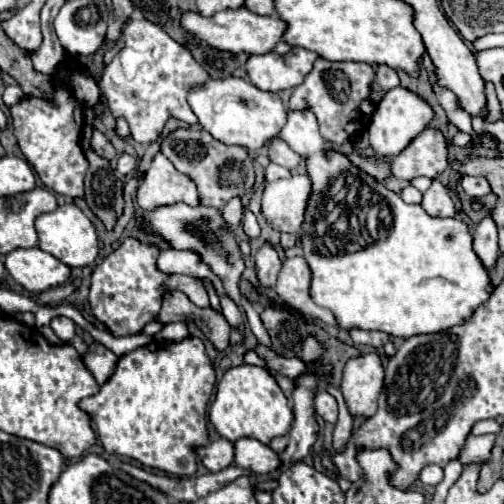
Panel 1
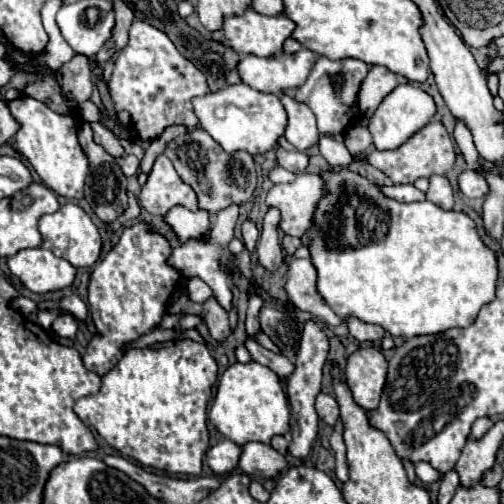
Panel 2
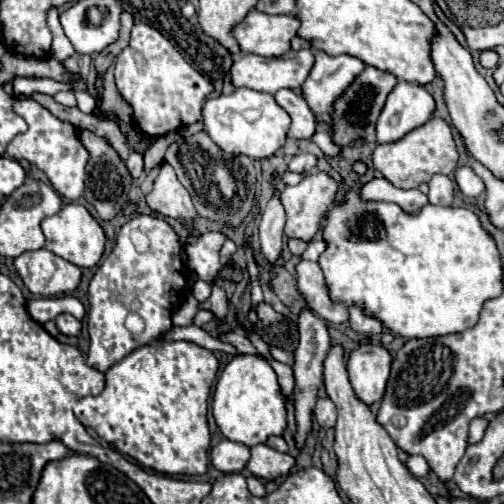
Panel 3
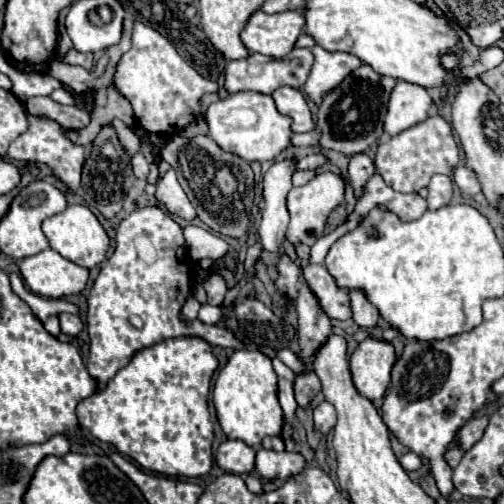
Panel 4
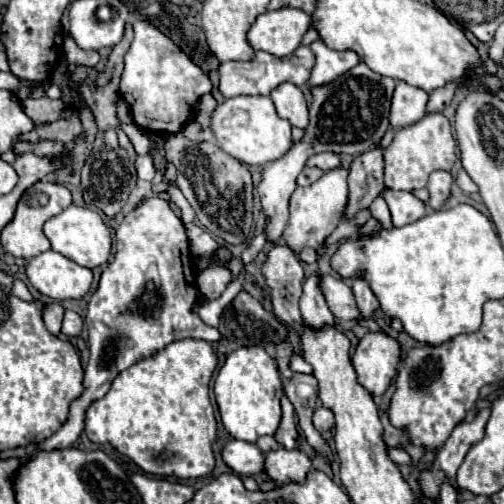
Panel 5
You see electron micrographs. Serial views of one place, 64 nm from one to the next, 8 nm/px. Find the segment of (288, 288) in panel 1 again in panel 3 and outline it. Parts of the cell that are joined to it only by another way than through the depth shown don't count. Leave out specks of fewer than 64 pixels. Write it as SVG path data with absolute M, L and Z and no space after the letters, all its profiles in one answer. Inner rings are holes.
M302 260L296 266L296 272L298 272L298 292L318 316L334 324L348 320L348 308L344 308L344 304L336 304L336 300L328 296L328 286L324 284L324 272L318 262Z

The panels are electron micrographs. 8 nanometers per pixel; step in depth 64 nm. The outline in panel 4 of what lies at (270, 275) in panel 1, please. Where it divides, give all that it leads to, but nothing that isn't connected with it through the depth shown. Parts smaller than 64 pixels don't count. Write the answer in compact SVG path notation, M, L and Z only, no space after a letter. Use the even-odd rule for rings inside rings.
M284 158L274 162L264 174L262 186L262 222L260 222L260 242L266 250L278 252L284 242L284 232L288 226L286 196L292 190L292 174L296 158Z

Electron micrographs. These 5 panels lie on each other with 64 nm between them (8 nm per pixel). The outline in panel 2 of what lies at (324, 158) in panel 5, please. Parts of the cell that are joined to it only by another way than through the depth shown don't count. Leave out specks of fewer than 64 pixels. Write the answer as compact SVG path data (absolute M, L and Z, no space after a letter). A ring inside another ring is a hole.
M278 148L278 162L280 162L282 168L286 168L294 174L300 174L308 168L310 156L306 152L286 152L286 150Z

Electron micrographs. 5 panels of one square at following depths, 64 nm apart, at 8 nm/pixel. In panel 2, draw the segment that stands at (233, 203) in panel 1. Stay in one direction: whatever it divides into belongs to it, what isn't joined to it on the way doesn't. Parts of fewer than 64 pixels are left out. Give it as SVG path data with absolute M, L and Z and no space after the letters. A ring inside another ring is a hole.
M230 206L230 208L222 210L220 214L214 216L214 224L210 226L210 232L208 232L208 236L204 236L204 240L188 240L188 242L176 246L172 256L170 256L170 260L168 260L178 272L184 272L184 276L198 276L198 278L202 278L212 288L214 296L218 298L218 302L226 310L230 310L232 292L230 292L228 276L220 268L220 262L222 262L222 256L226 252L226 246L235 238L234 224L236 224L236 216L238 216L238 206Z

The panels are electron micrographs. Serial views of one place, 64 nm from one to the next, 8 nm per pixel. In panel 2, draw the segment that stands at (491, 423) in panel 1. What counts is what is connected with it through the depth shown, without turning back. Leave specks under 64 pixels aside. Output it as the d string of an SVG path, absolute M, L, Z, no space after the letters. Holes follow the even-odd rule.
M480 418L480 420L476 420L474 424L472 424L472 432L470 432L470 438L472 440L478 440L480 436L484 436L486 432L488 432L488 428L492 426L494 422L490 420L490 418Z

